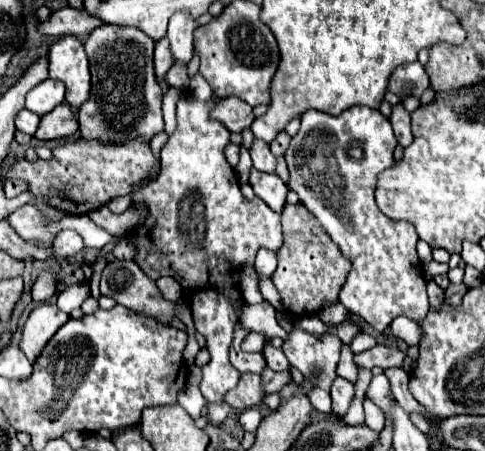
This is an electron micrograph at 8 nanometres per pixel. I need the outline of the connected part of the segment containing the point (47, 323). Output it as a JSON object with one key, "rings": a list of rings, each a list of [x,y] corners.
{"rings":[[[40,303],[34,307],[30,313],[24,331],[22,331],[22,341],[20,347],[26,353],[26,357],[36,361],[38,351],[44,349],[44,345],[50,341],[50,337],[62,327],[70,317],[56,307],[56,303]]]}

